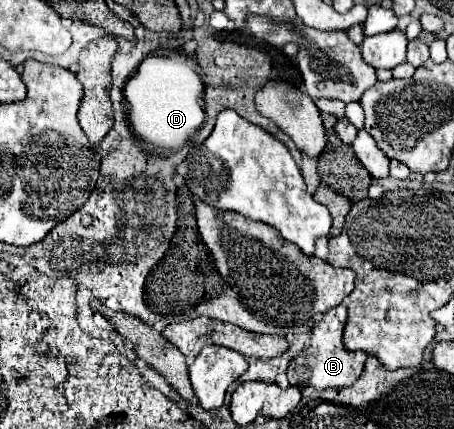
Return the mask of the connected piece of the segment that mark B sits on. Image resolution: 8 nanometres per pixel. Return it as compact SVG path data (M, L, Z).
M340 303L338 307L334 307L328 313L324 313L322 321L318 321L314 325L314 329L312 329L312 339L310 339L312 343L310 343L310 347L306 347L302 351L302 355L298 355L290 363L290 367L286 371L290 385L300 385L300 387L312 385L316 389L348 387L348 385L352 385L362 375L366 353L364 351L350 353L344 347L344 341L342 341L344 325L346 325L346 305L344 303Z

